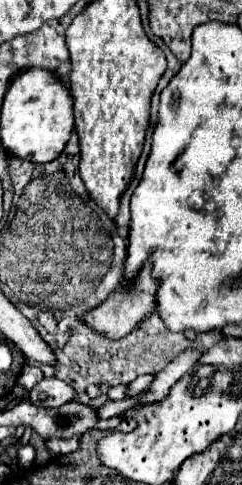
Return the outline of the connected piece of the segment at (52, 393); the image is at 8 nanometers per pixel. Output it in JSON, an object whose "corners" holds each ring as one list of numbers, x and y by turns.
{"corners":[[43,378,31,392,29,402,39,406,61,406,75,398,77,392,59,378]]}

